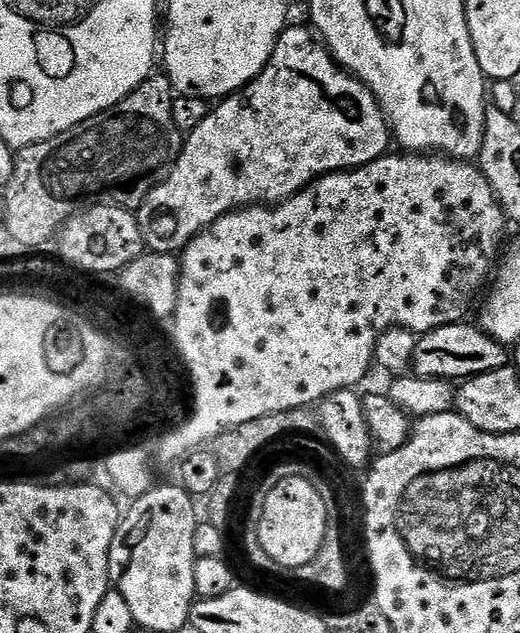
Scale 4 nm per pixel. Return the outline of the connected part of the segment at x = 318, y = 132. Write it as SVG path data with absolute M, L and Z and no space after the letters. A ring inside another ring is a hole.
M284 28L261 74L240 92L224 96L208 111L197 130L186 133L173 170L137 210L143 242L150 251L182 253L197 233L225 214L240 208L280 204L330 172L347 172L388 155L393 133L383 107L358 78L335 63L316 33L307 28Z

